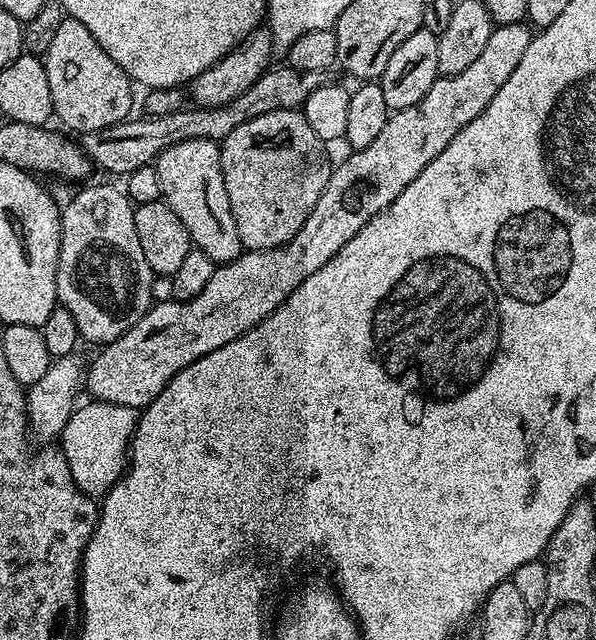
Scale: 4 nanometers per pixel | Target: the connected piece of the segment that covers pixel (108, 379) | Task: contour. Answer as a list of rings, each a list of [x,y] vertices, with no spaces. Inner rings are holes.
[[[525,22],[495,26],[488,45],[484,45],[480,57],[468,69],[439,77],[416,105],[391,114],[372,145],[351,150],[351,155],[331,170],[320,201],[316,201],[312,213],[308,213],[308,221],[300,225],[292,241],[263,251],[243,250],[237,259],[215,266],[208,285],[196,297],[180,300],[166,297],[163,303],[155,302],[132,329],[105,344],[99,350],[102,352],[89,360],[84,376],[85,394],[100,403],[135,409],[147,407],[160,397],[180,369],[188,369],[200,357],[236,341],[236,337],[263,323],[316,269],[324,269],[372,217],[388,209],[424,173],[426,166],[448,149],[452,137],[464,125],[476,121],[488,109],[488,101],[516,73],[516,65],[520,65],[520,57],[524,57],[531,38],[531,28]]]

